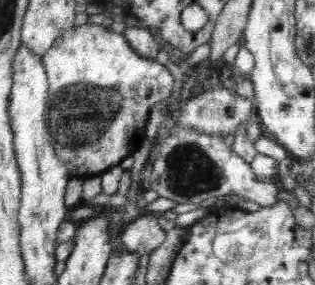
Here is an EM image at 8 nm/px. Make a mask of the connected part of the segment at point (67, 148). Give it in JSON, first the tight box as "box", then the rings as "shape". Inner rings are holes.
{"box":[42,23,173,178],"shape":[[[87,23],[65,31],[44,53],[42,62],[48,77],[46,131],[59,161],[72,175],[82,178],[98,176],[137,153],[151,107],[167,99],[173,91],[173,76],[163,63],[141,57],[123,34],[99,25]]]}

